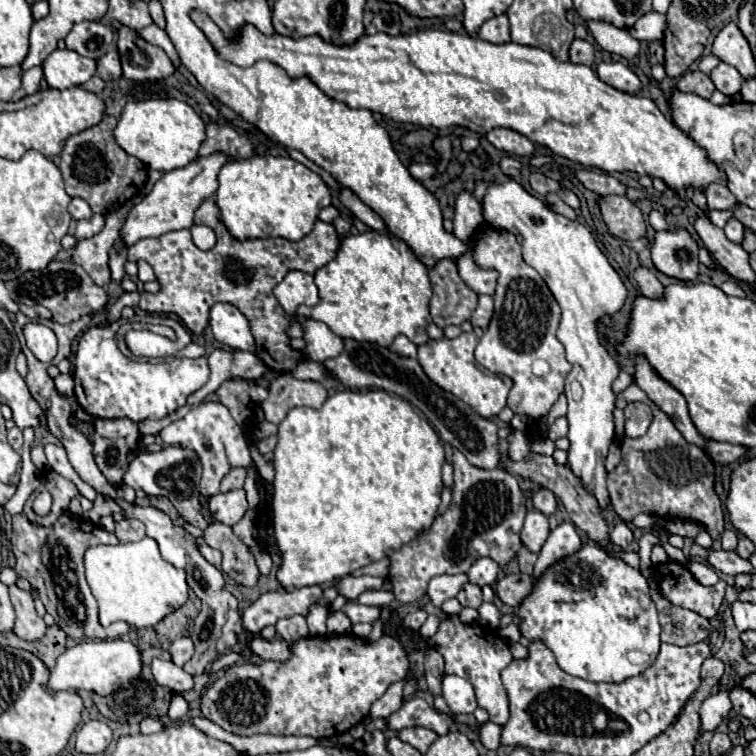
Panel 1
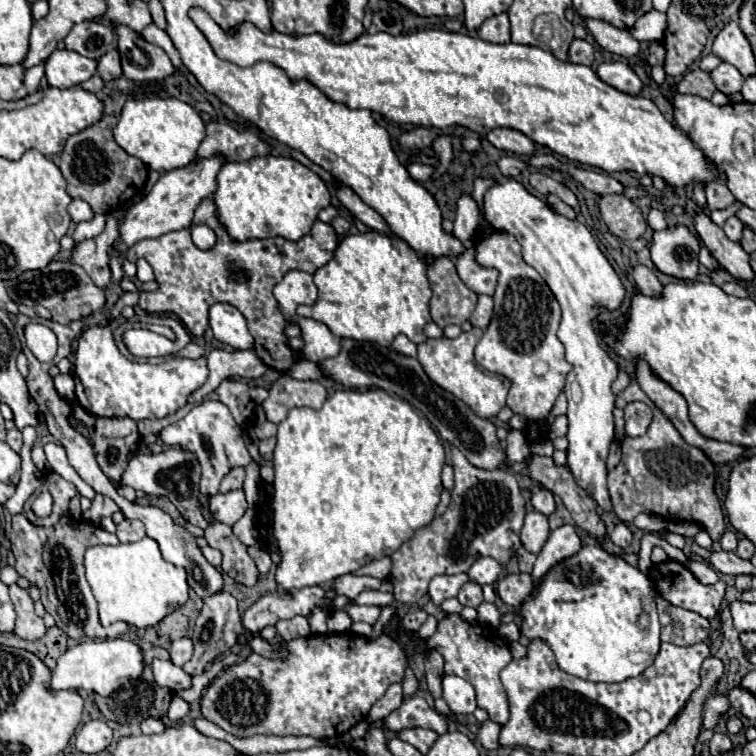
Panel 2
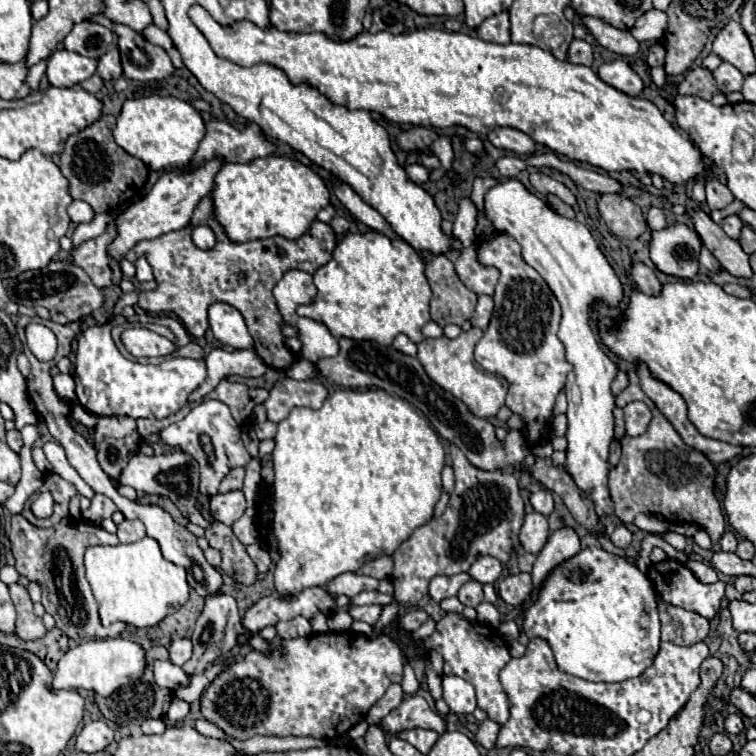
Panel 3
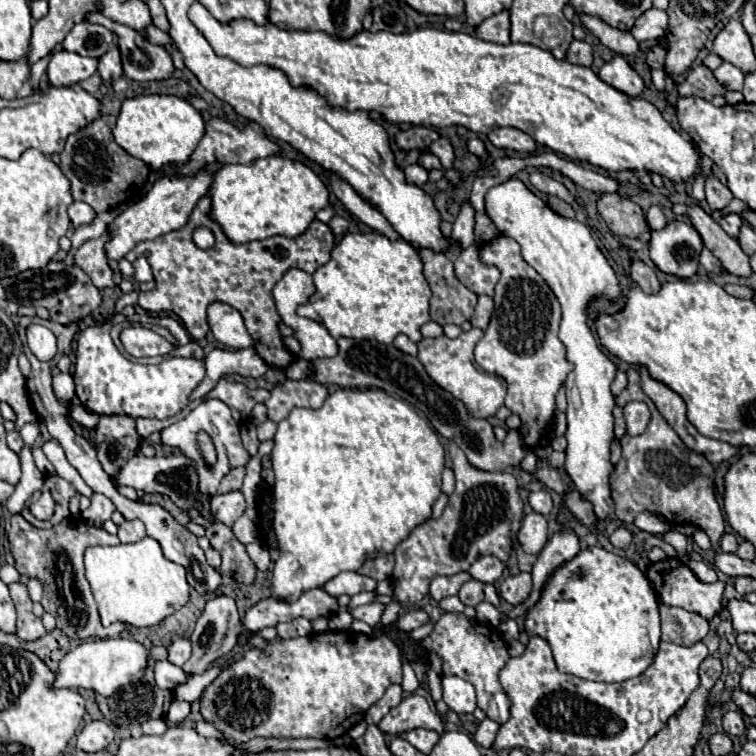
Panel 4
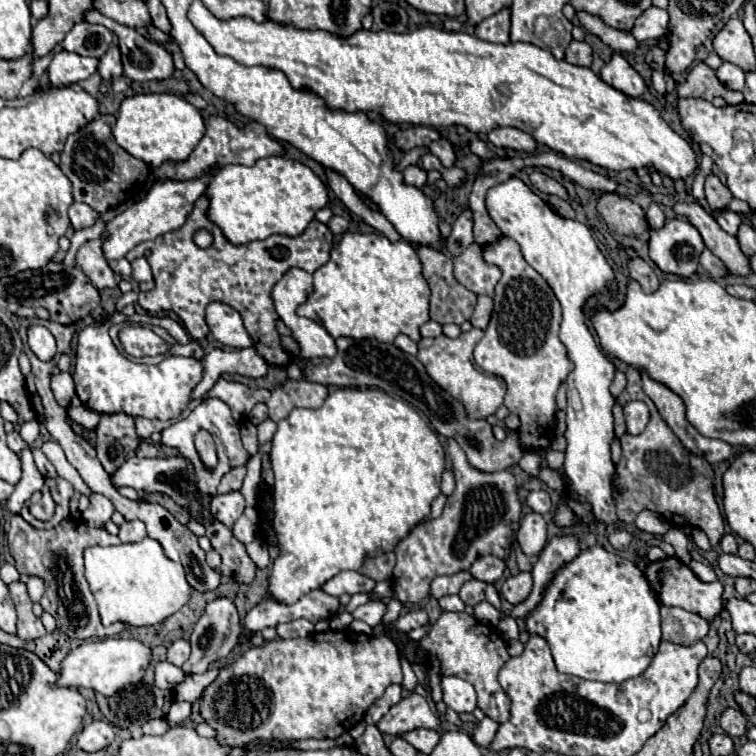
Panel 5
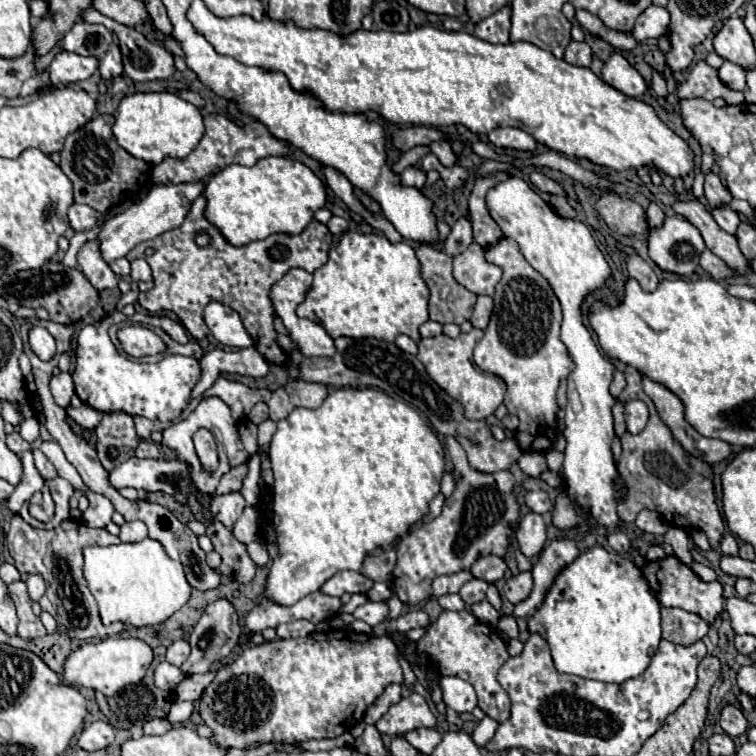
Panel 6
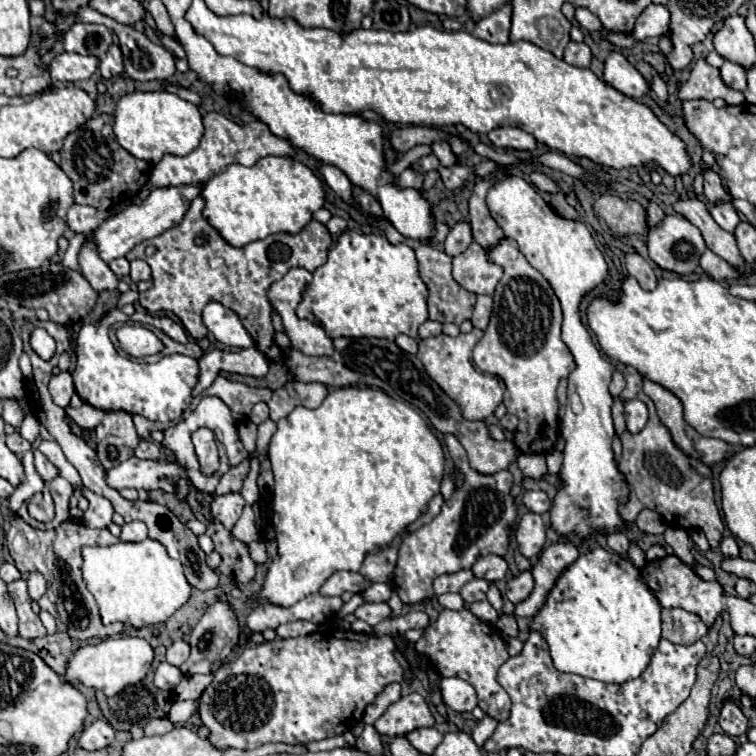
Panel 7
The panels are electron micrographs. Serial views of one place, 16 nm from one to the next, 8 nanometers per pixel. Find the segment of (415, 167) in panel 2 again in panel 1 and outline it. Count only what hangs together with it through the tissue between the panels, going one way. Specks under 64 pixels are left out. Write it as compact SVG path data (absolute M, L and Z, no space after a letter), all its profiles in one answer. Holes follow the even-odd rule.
M414 162L408 166L408 172L414 180L424 182L426 178L432 178L432 174L436 172L436 166L432 162Z

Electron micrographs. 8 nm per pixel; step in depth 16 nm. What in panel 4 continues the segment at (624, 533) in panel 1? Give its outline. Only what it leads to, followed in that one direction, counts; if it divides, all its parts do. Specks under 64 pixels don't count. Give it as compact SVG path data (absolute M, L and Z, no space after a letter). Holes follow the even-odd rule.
M616 528L612 534L610 534L610 542L612 542L612 546L614 548L618 548L618 550L624 550L624 548L628 548L630 546L630 542L632 542L632 536L630 536L630 532L626 530L626 528Z

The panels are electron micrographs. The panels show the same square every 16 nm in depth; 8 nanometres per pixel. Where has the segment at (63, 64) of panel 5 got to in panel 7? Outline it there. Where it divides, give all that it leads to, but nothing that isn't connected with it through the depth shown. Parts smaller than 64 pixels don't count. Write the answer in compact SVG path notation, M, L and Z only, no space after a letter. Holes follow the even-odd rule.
M62 52L54 56L48 72L54 82L76 82L76 80L90 78L96 72L96 68L98 68L96 56L80 56L80 54Z

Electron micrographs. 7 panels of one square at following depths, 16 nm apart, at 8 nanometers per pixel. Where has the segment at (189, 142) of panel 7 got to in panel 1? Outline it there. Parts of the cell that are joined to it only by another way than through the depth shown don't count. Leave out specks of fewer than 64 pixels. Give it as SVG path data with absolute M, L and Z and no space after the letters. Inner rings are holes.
M154 98L128 102L122 110L118 126L114 128L116 142L130 154L142 160L148 168L158 172L170 172L182 168L198 158L198 148L204 142L206 128L202 118L192 106L176 98Z

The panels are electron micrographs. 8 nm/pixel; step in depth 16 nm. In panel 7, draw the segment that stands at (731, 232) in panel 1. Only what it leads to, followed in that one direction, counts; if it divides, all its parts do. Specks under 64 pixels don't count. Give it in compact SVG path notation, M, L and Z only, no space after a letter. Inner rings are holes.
M720 200L720 202L712 204L712 206L710 206L710 214L712 214L712 218L714 218L724 230L728 230L728 232L734 232L736 224L740 222L738 212L736 212L734 206L732 206L730 202L726 202L726 200Z

